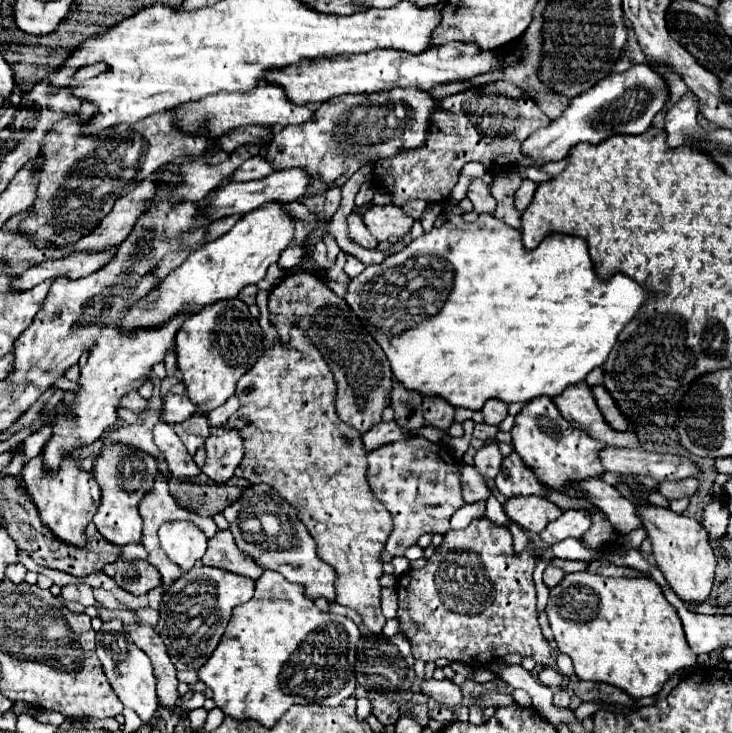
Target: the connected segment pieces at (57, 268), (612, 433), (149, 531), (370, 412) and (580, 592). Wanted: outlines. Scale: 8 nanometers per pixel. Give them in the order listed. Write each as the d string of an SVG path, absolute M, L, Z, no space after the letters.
M108 247L102 251L94 251L94 253L72 253L64 259L46 261L46 263L40 263L40 265L24 271L22 275L18 275L12 287L18 291L26 291L46 279L56 279L62 275L68 275L72 279L86 277L88 273L94 273L102 265L106 265L112 259L112 255L114 255L114 247Z
M586 381L568 387L564 393L554 397L554 403L564 419L568 419L576 429L582 429L590 437L602 441L604 445L630 447L630 449L642 447L642 443L634 431L620 433L616 429L610 429L610 425L606 425L602 411L598 409L598 405L594 401L592 387L588 387Z
M158 475L158 477L156 477L154 489L152 489L150 493L146 493L146 497L140 501L140 515L142 515L142 519L144 519L142 545L144 545L144 547L146 547L146 551L148 551L148 563L152 563L152 565L160 571L160 575L162 575L162 585L164 585L164 587L170 587L170 585L172 585L172 583L182 575L182 571L180 571L172 561L168 561L168 557L166 557L166 555L164 555L164 551L160 549L160 543L158 543L158 529L160 529L160 525L170 523L170 521L178 521L178 519L190 519L190 521L194 521L194 523L200 523L200 525L202 525L202 529L206 529L206 535L208 535L208 537L212 537L212 535L214 535L214 531L216 531L216 523L214 523L214 519L200 517L200 515L196 515L196 513L190 513L188 509L178 507L178 505L176 505L176 501L172 499L172 495L168 493L168 483L166 483L166 479L164 479L162 475Z
M298 271L284 277L270 291L270 321L278 331L278 337L284 345L290 341L290 331L298 327L310 341L320 349L330 369L334 371L338 395L336 395L336 413L350 427L366 433L382 419L384 407L390 403L392 391L392 369L382 353L382 347L370 337L370 333L358 325L358 317L346 305L342 297L338 297L322 279L308 271Z
M570 573L556 587L550 589L550 599L546 605L550 627L554 631L554 641L560 653L570 655L578 679L584 681L604 681L620 687L628 695L652 697L664 683L680 669L696 665L696 655L686 643L686 635L678 617L676 607L672 607L660 585L652 577L602 577Z

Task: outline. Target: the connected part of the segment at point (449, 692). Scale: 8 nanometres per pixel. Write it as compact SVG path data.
M428 679L428 681L424 681L422 693L426 693L428 697L432 697L438 703L448 705L448 707L460 707L462 701L464 701L464 695L462 695L460 687L454 685L452 681L448 681L448 679L442 679L442 681Z

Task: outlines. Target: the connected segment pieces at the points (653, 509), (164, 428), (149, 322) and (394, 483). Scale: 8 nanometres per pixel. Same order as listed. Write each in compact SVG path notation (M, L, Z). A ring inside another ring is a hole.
M640 503L638 517L642 527L652 541L652 553L658 569L664 573L668 585L682 601L706 601L712 591L716 557L708 543L708 533L698 519L688 519L686 515L674 513L670 507L658 507L652 503Z
M164 421L156 423L156 427L154 427L154 443L158 445L164 459L168 461L172 477L184 479L184 477L194 477L194 475L200 473L200 469L196 467L192 455L186 451L186 447L182 445L180 437L174 433L170 423L164 423Z
M270 201L238 219L238 223L224 233L222 237L206 243L202 249L192 253L178 269L174 269L162 285L148 297L154 301L152 309L144 309L142 305L134 305L130 313L124 317L122 327L158 327L172 315L180 313L186 303L192 305L196 313L204 305L210 305L220 299L238 297L240 289L246 285L254 285L264 279L268 265L276 263L282 249L294 245L294 217L286 211L286 203Z
M410 437L370 451L368 483L374 497L394 517L394 529L386 541L386 551L392 555L402 555L424 533L446 533L450 517L464 505L460 463L454 459L452 449L424 437Z

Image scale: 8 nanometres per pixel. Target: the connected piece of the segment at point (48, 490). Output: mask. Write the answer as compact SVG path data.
M36 455L34 459L30 459L24 469L22 469L22 479L24 485L32 497L32 501L38 507L40 519L42 523L64 543L70 545L86 545L86 525L92 521L98 503L100 503L100 487L94 481L94 475L84 471L78 461L72 455L66 455L62 459L60 469L48 471L42 465L42 455Z

